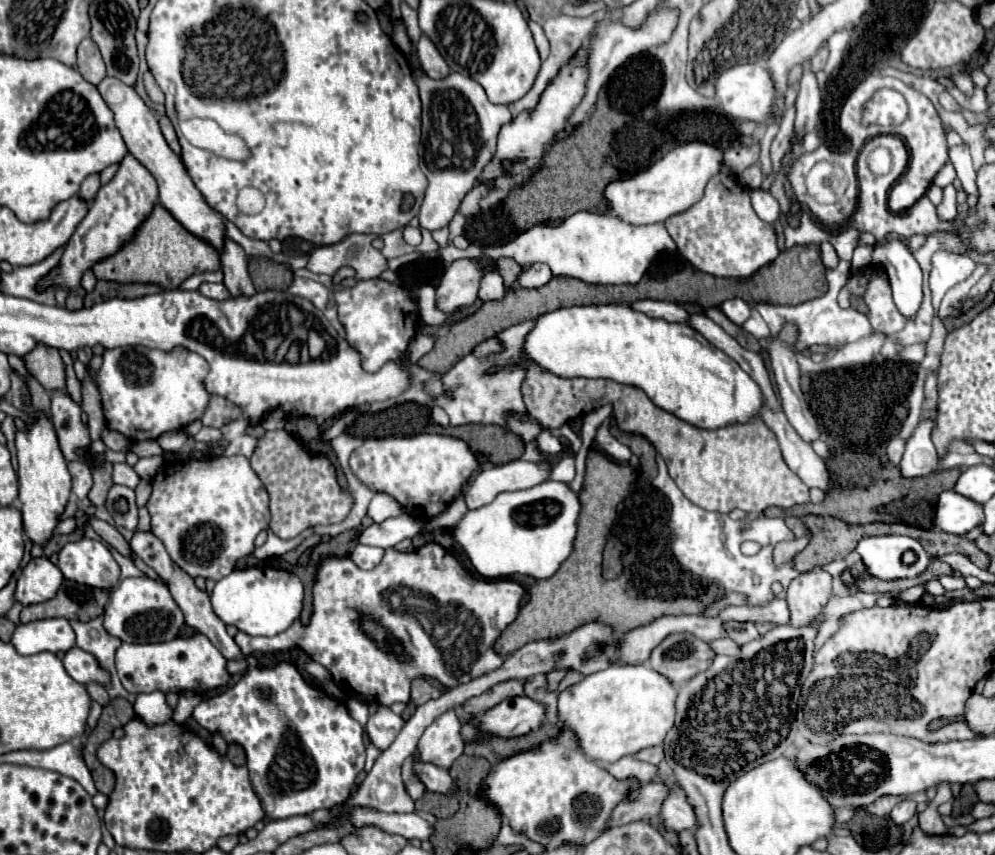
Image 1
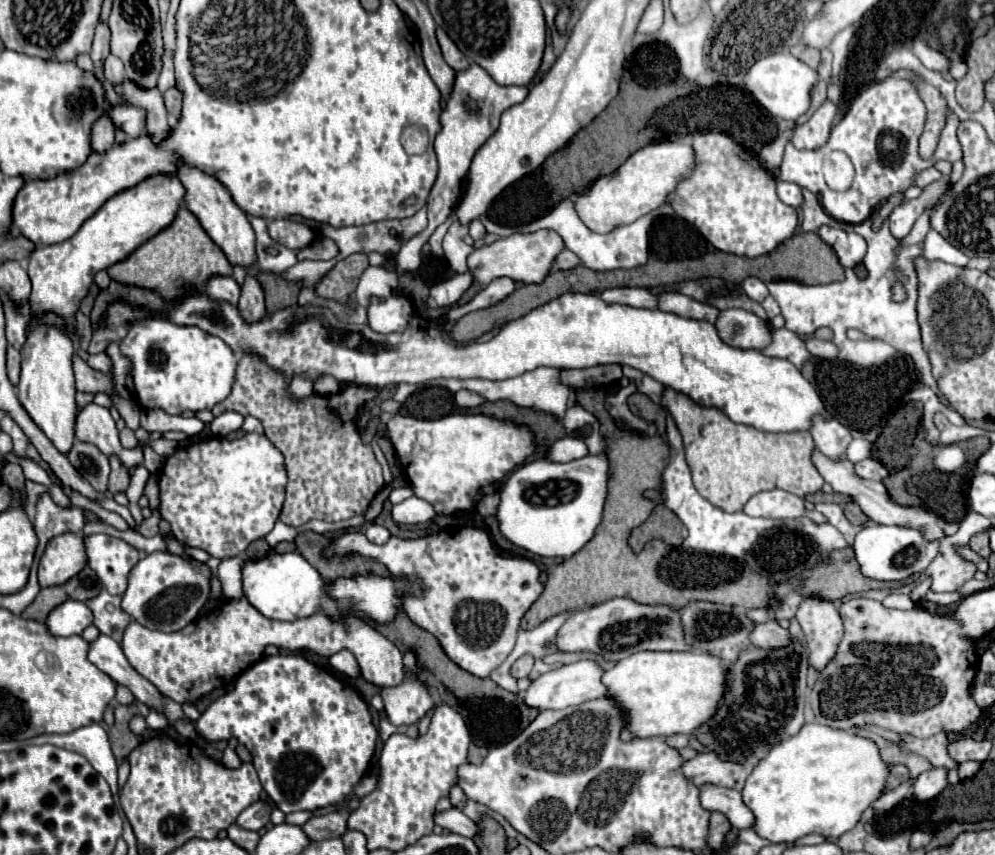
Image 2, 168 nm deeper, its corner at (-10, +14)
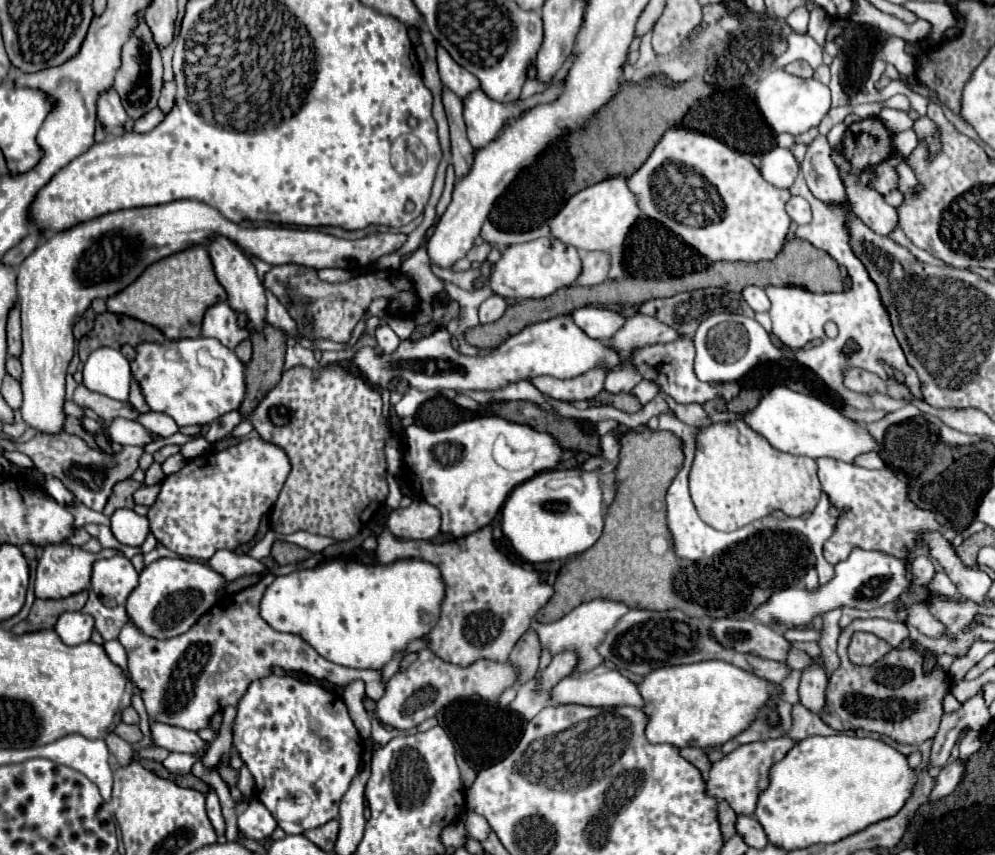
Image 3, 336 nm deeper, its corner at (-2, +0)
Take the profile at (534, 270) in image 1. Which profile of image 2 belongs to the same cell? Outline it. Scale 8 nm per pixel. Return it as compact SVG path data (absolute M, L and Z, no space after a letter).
M562 251L556 259L556 269L574 269L580 265L580 257L576 257L572 251Z

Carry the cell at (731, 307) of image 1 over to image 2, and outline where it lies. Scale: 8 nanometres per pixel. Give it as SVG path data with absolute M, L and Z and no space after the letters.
M748 277L748 279L742 283L742 287L744 287L746 295L748 295L750 299L758 301L758 303L762 303L764 297L768 295L768 287L766 287L766 283L764 283L762 279L758 279L758 277Z

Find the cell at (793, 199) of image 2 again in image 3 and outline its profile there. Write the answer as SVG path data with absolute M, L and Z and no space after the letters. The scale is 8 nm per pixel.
M790 197L790 201L786 203L786 213L790 215L792 221L796 221L798 225L804 225L812 219L810 213L810 205L802 199L802 197Z

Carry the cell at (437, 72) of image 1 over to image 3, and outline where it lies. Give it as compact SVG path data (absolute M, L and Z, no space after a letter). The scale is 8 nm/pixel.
M440 45L436 51L436 59L438 59L438 73L442 79L442 85L454 91L458 97L464 97L468 95L468 91L476 91L480 87L478 79L472 73L464 71Z

